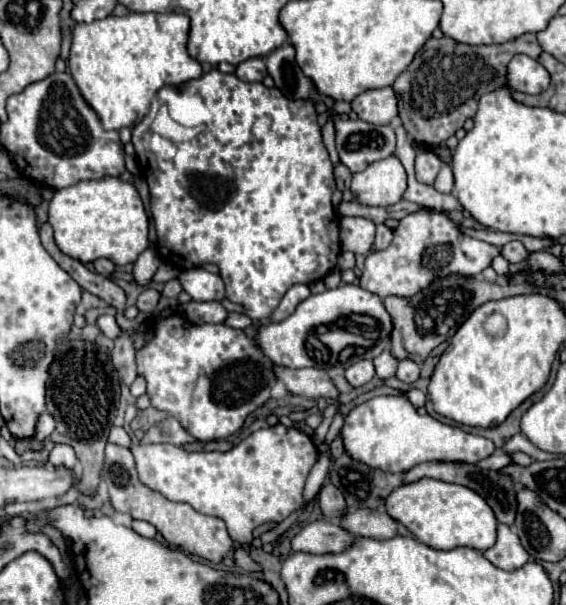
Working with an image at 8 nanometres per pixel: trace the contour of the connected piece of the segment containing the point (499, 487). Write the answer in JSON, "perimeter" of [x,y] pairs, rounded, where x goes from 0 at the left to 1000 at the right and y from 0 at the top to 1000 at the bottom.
{"perimeter":[[[776,762],[776,765],[744,765],[744,769],[730,772],[730,775],[723,775],[716,782],[712,795],[726,798],[726,795],[740,795],[747,788],[761,788],[761,792],[776,792],[776,795],[790,795],[790,798],[811,798],[811,802],[822,802],[822,805],[843,812],[864,831],[864,838],[871,841],[882,864],[903,868],[906,858],[910,858],[910,845],[913,845],[910,808],[906,808],[903,788],[896,788],[896,785],[885,785],[878,779],[867,779],[867,775],[850,775],[850,772],[829,769],[829,765],[786,765],[786,762]]]}

